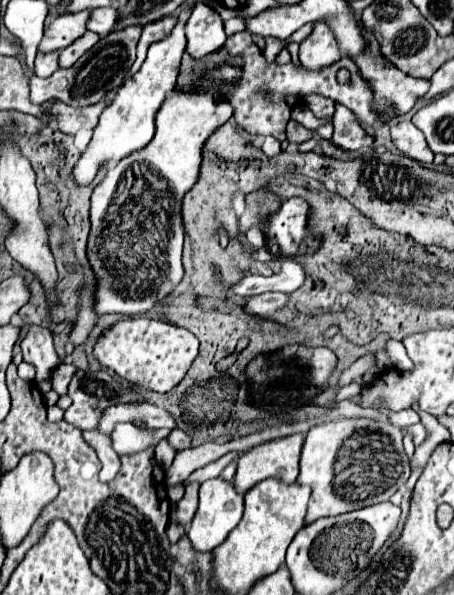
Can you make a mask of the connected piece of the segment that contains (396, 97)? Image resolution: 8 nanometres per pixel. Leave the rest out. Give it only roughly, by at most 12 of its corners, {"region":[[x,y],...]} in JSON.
{"region":[[365,30],[369,48],[353,60],[377,96],[397,114],[409,112],[431,80],[385,66],[379,44]]}

